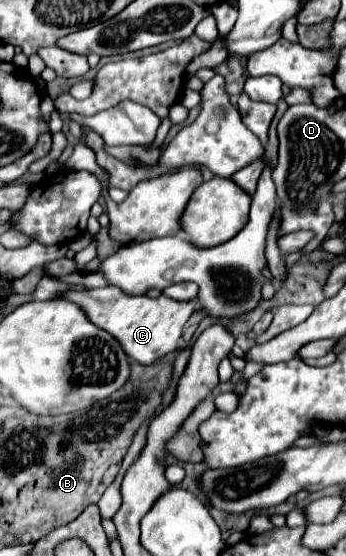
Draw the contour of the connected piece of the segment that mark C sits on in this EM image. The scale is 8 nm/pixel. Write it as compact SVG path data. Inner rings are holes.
M116 287L90 289L90 291L68 289L66 293L60 293L60 299L76 303L96 327L114 335L114 339L122 345L124 353L140 365L150 365L158 357L164 357L166 353L176 351L178 341L182 337L182 329L184 329L188 317L196 309L194 301L174 301L164 295L160 295L160 297L146 297L146 295L130 297L130 295L124 295Z

